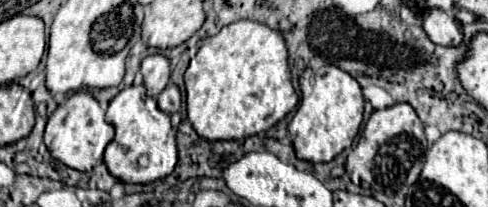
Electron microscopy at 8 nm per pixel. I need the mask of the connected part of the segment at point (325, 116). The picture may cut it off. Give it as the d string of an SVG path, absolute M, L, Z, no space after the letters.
M323 65L319 69L307 67L299 77L299 87L301 103L288 124L288 133L295 138L293 139L295 153L299 159L309 163L331 161L341 151L349 149L355 135L359 133L365 105L361 85L347 71L335 65Z

